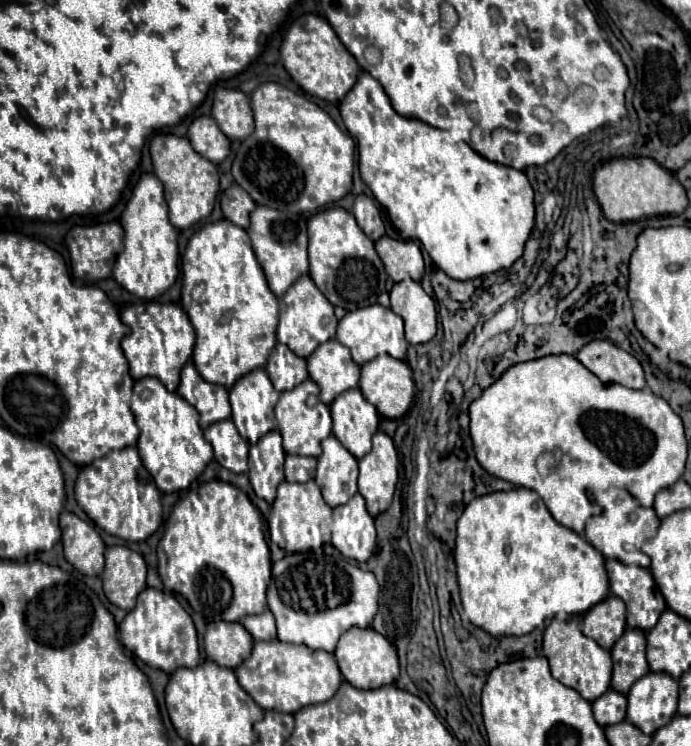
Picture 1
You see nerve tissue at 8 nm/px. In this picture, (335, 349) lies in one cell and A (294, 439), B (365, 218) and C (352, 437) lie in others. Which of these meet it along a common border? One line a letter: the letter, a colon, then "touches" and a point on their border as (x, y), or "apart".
A: touches (319, 392)
B: apart
C: touches (342, 393)

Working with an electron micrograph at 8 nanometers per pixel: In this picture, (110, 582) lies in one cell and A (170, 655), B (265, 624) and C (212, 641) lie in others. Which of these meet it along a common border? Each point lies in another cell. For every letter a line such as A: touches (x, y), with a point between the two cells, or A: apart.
A: touches (136, 600)
B: apart
C: apart

